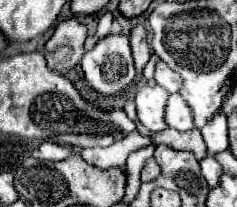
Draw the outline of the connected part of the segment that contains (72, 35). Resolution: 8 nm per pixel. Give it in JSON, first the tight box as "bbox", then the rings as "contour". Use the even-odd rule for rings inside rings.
{"bbox":[45,18,87,72],"contour":[[[69,18],[57,24],[53,36],[45,42],[47,66],[57,72],[67,72],[77,66],[83,56],[83,42],[87,38],[87,26],[77,18]]]}

